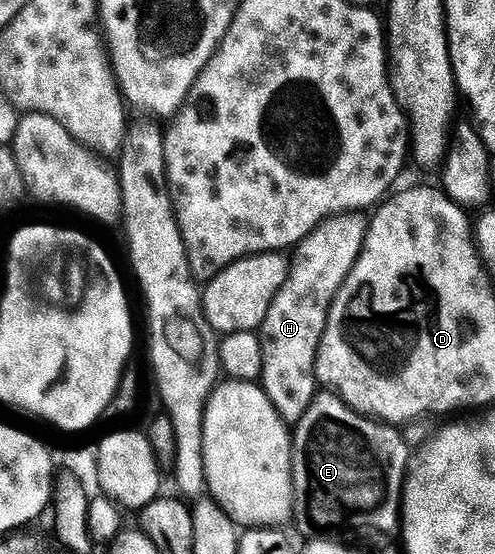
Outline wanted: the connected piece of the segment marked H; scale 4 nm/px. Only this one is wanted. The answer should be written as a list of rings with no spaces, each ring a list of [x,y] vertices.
[[[358,211],[355,213],[343,213],[339,217],[330,217],[329,220],[319,226],[313,233],[307,234],[302,240],[300,245],[296,246],[295,254],[297,253],[297,261],[295,257],[295,264],[289,270],[289,278],[287,283],[279,291],[279,295],[275,297],[269,310],[267,311],[267,319],[263,319],[259,330],[261,339],[261,346],[263,347],[263,371],[261,372],[261,380],[259,382],[265,394],[271,399],[271,403],[277,408],[277,414],[281,416],[282,420],[286,423],[296,423],[300,421],[301,416],[308,411],[313,402],[313,398],[319,392],[319,382],[317,379],[317,352],[321,346],[323,339],[323,331],[327,327],[327,319],[329,318],[329,309],[333,305],[333,300],[337,297],[337,293],[343,287],[343,283],[351,275],[351,271],[355,267],[355,263],[359,259],[361,249],[365,246],[365,236],[369,230],[370,218],[364,212]]]

